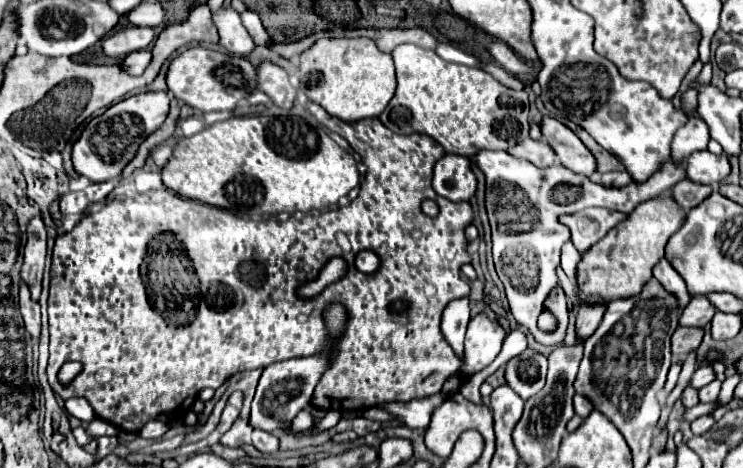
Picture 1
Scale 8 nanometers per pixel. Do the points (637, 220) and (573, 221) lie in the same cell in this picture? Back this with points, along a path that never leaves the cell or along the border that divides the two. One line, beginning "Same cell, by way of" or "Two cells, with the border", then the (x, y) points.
Two cells, with the border (583, 254), (590, 252), (599, 244), (616, 225), (624, 221), (627, 214)

